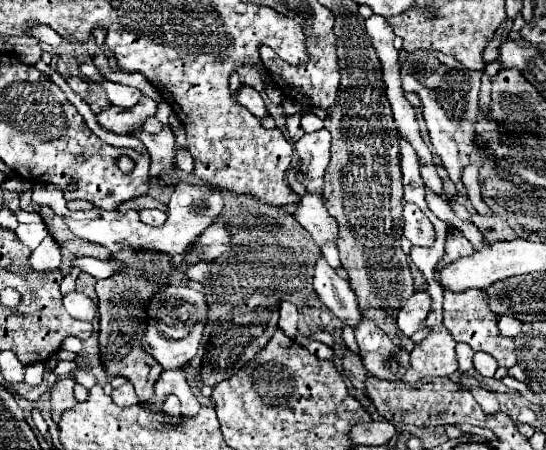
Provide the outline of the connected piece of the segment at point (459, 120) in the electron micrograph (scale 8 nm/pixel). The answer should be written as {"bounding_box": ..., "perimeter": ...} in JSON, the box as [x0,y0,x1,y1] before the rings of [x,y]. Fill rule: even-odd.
{"bounding_box":[401,51,483,195],"perimeter":[[[415,51],[407,53],[403,65],[401,65],[401,81],[403,91],[411,91],[421,99],[421,111],[423,119],[427,123],[427,131],[431,137],[431,143],[435,147],[435,153],[441,157],[451,181],[455,183],[459,195],[465,195],[465,185],[461,183],[461,169],[467,167],[469,155],[475,135],[475,117],[477,117],[477,97],[481,87],[481,75],[483,71],[469,71],[461,67],[453,57],[447,57],[439,51]]]}

